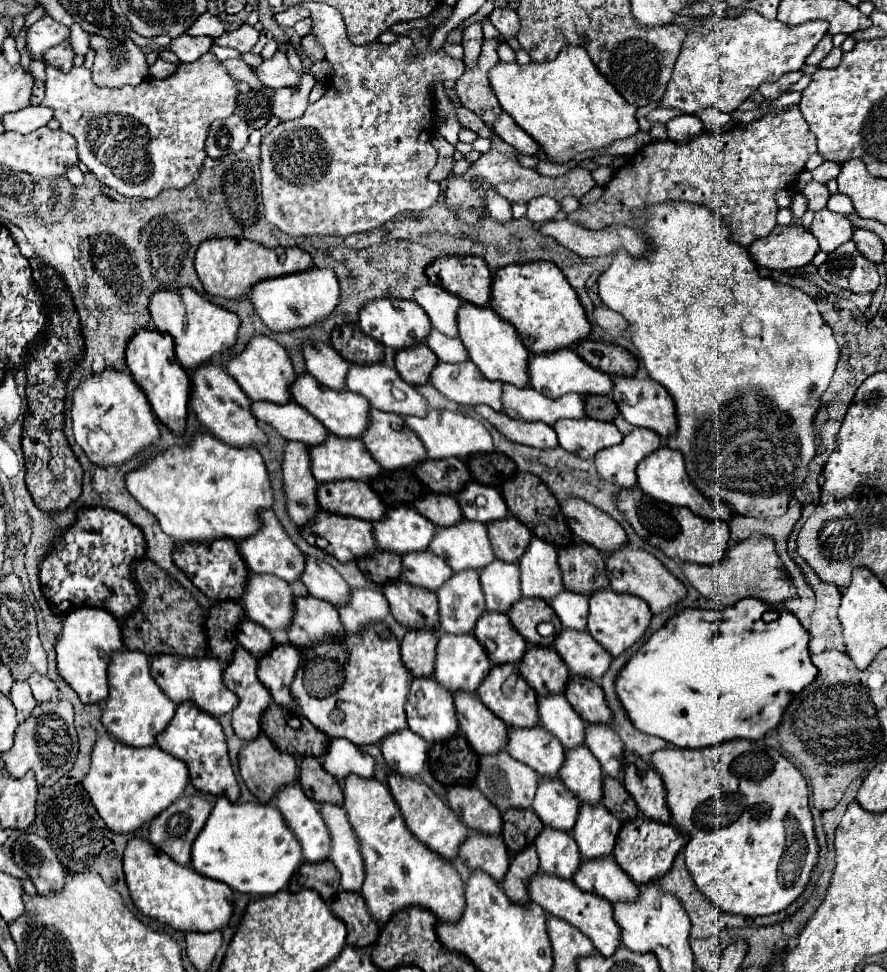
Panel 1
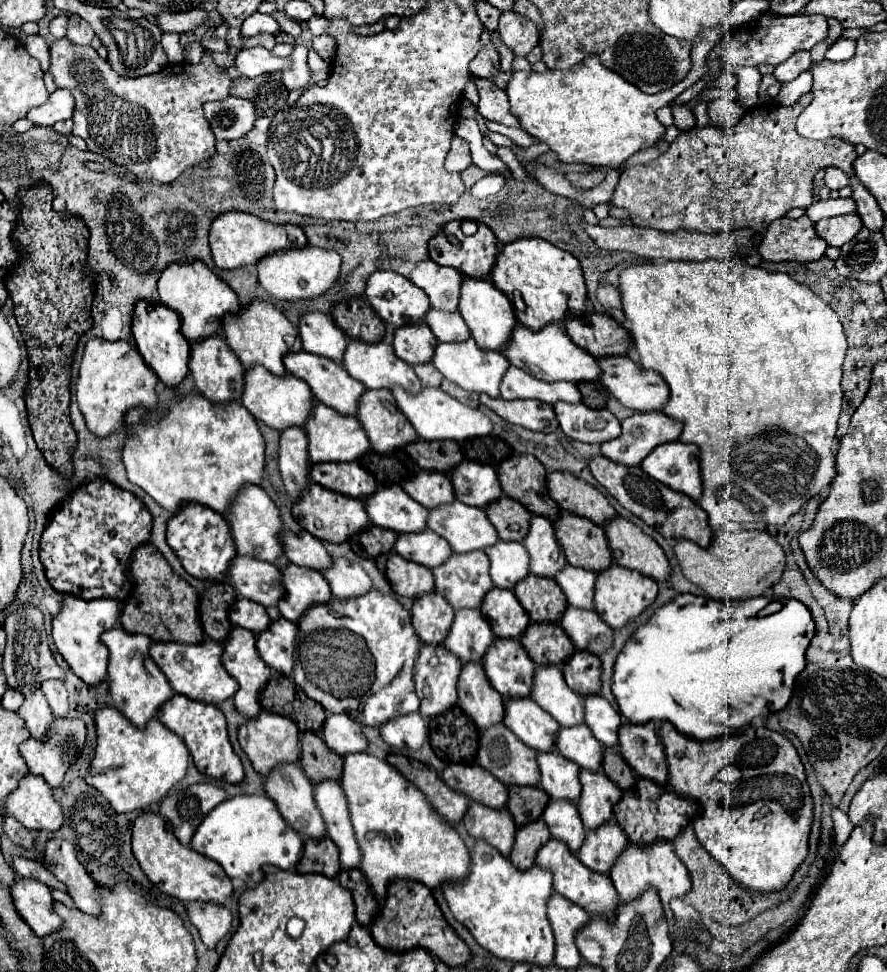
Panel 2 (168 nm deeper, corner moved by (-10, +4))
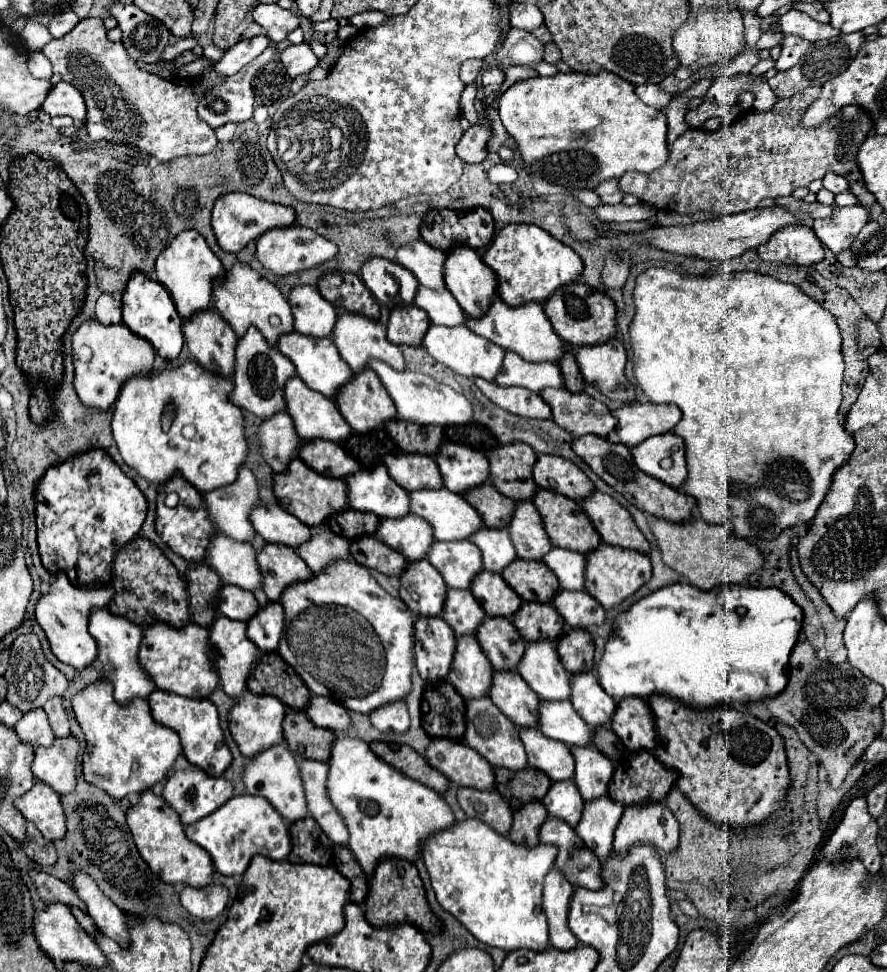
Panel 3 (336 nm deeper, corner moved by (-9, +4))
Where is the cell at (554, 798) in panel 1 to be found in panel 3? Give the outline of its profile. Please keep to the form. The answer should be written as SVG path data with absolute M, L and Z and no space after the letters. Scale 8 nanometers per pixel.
M519 728L529 766L543 770L553 782L569 780L575 772L575 760L567 744L549 740L539 728Z

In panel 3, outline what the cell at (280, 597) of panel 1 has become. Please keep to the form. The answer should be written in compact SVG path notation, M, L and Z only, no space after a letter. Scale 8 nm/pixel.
M215 532L205 552L205 562L221 576L225 584L235 584L249 592L263 586L255 550L249 542L233 542L233 538L223 532Z

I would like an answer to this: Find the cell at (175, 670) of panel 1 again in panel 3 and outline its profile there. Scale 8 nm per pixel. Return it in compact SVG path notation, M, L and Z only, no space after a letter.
M193 622L185 628L169 628L169 624L151 624L143 632L139 648L139 664L159 690L181 694L187 698L207 698L217 686L217 672L209 660L209 632Z

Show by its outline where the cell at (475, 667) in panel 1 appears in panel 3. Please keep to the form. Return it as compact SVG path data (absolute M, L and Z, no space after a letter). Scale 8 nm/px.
M447 588L445 608L441 610L441 618L453 628L457 636L475 634L477 626L485 620L485 612L469 590Z

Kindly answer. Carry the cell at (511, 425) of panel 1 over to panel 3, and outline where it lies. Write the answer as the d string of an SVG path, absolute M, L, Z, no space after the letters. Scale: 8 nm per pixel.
M473 378L477 388L503 410L525 416L525 418L551 418L551 408L541 400L539 394L527 388L501 388L497 382Z

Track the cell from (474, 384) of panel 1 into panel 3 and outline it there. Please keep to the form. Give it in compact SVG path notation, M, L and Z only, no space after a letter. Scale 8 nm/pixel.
M431 324L425 338L423 338L423 346L437 362L445 364L447 368L455 370L457 374L467 376L467 378L481 376L481 378L491 380L491 382L495 380L495 376L503 364L503 356L505 356L503 348L497 348L497 344L489 344L489 340L485 340L483 336L477 336L467 326L445 328L439 324Z

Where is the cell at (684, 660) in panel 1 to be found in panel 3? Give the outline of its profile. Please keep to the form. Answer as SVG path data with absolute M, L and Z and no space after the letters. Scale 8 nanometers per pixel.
M677 582L677 584L669 584L669 586L663 586L647 596L643 596L641 600L637 600L635 604L631 604L629 610L621 612L615 616L615 622L613 622L613 628L611 628L611 634L607 638L607 644L605 644L605 652L597 664L597 676L599 676L599 684L603 686L603 690L615 700L623 700L625 696L639 696L639 698L649 698L651 694L659 692L659 694L667 694L667 696L673 696L689 706L695 706L695 708L715 708L719 704L729 704L729 702L749 702L749 700L759 700L759 698L765 698L765 696L775 696L779 694L785 684L787 684L787 672L789 672L789 654L793 650L793 646L797 644L797 634L801 630L801 624L803 624L803 612L797 604L793 604L793 600L789 596L785 596L785 592L781 592L779 588L753 588L753 586L739 586L739 584L731 584L729 588L713 588L709 592L705 590L699 590L691 584L683 584L683 582Z

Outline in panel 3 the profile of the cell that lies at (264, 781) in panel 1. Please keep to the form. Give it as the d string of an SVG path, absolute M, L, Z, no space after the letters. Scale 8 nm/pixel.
M245 690L235 706L229 710L229 730L239 746L239 750L251 758L257 752L261 752L261 748L269 748L273 744L279 744L283 740L283 718L285 718L285 704L281 704L275 696L253 696L249 690Z

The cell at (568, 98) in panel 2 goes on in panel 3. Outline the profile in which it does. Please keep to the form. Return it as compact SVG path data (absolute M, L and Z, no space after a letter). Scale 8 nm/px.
M611 72L599 74L555 74L551 78L521 80L499 98L499 116L521 154L521 166L531 176L541 176L567 190L595 190L597 184L621 178L625 172L653 172L669 158L667 118L657 108L647 106L635 94L633 84Z

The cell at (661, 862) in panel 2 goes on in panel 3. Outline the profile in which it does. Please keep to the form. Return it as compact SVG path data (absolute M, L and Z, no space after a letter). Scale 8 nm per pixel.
M645 804L645 808L625 806L623 818L615 830L613 850L623 852L637 842L649 842L657 846L659 852L675 850L679 824L667 804Z

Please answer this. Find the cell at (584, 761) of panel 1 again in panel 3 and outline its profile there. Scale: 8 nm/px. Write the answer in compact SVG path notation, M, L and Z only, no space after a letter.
M539 700L539 730L567 746L587 746L591 742L591 728L581 720L571 700Z

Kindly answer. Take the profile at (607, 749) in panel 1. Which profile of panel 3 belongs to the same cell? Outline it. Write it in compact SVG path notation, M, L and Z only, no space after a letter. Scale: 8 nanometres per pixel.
M591 672L571 674L571 702L591 728L607 724L615 712L613 698L609 698Z

